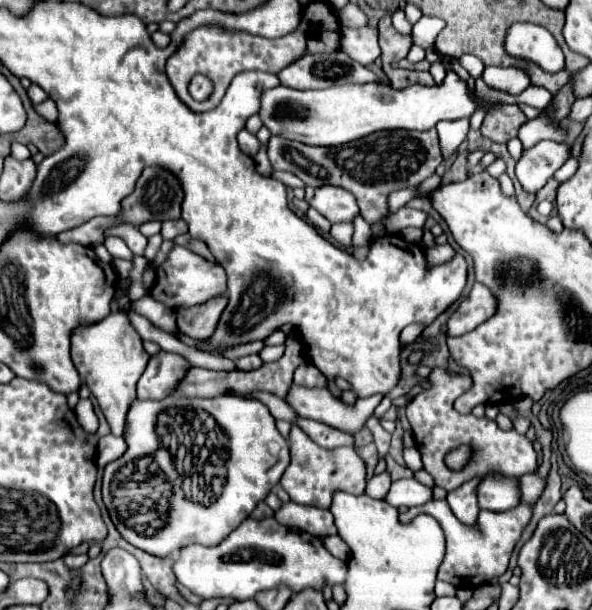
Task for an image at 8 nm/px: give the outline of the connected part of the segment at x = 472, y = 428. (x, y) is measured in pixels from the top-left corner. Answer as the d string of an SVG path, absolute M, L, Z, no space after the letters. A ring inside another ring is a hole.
M435 367L429 381L431 381L431 387L421 391L407 405L407 419L409 419L413 435L415 435L415 445L421 451L425 471L433 475L435 485L439 485L447 491L453 491L461 483L469 481L471 477L489 473L489 471L499 471L503 475L525 475L525 473L537 471L537 467L539 467L537 453L533 449L533 443L525 435L519 435L517 431L503 431L491 419L477 419L475 415L461 415L453 409L455 399L471 387L469 375L457 375L447 369ZM461 445L471 447L471 457L469 457L469 463L465 465L465 469L453 471L447 467L445 455L453 449L459 449Z

